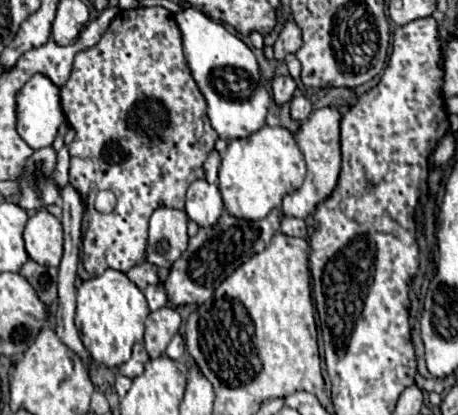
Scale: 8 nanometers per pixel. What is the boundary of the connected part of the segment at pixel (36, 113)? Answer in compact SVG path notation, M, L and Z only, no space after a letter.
M43 74L31 76L31 80L27 80L17 94L17 132L19 136L33 150L39 150L39 148L53 144L57 136L57 128L63 122L65 122L65 116L63 116L63 108L59 100L59 88Z

